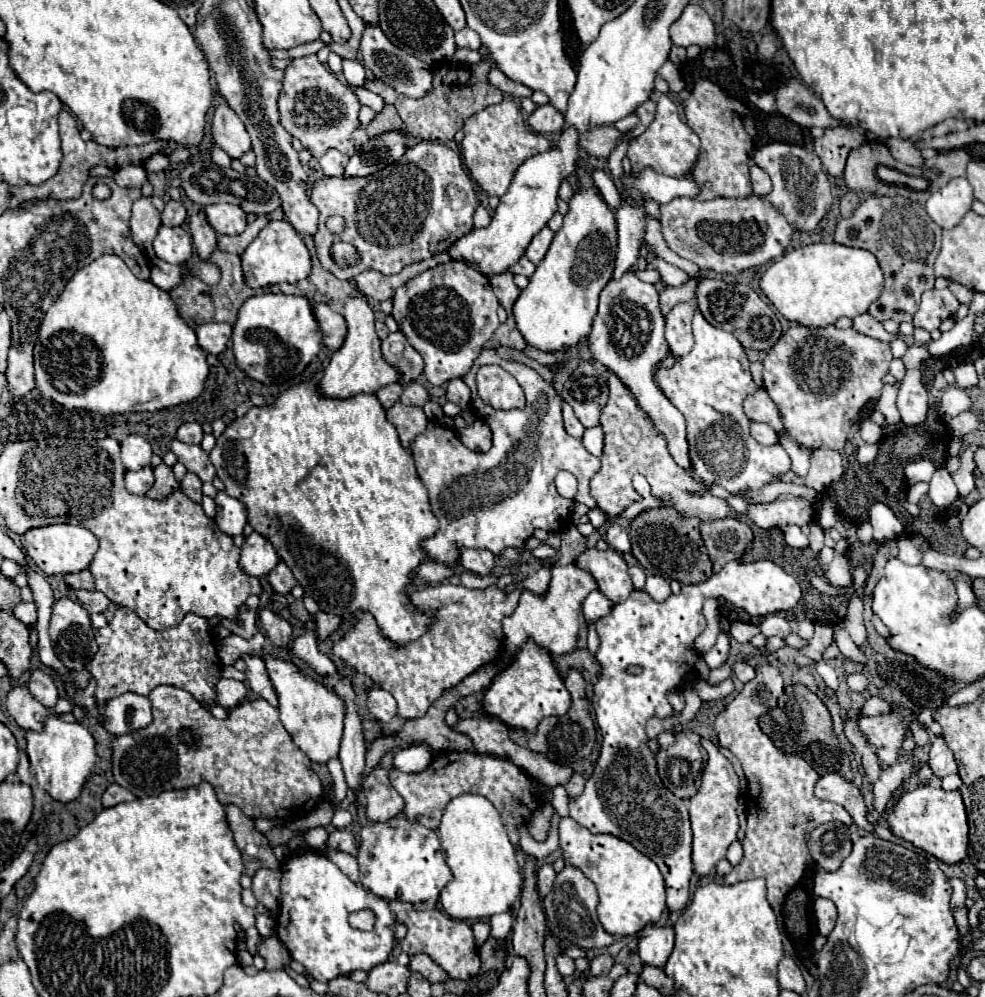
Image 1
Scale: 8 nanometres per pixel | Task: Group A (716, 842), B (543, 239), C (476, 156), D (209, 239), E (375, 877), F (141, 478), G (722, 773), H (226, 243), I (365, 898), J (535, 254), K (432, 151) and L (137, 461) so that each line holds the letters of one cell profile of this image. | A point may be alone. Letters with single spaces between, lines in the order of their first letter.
A G
B J
C
D
E
F
H
I
K
L

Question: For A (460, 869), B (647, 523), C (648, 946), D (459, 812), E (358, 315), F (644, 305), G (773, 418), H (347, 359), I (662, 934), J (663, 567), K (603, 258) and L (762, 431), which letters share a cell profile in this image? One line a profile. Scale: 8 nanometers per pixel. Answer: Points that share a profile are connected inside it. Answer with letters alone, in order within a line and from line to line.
A D
B J
C I
E H
F
G
K
L

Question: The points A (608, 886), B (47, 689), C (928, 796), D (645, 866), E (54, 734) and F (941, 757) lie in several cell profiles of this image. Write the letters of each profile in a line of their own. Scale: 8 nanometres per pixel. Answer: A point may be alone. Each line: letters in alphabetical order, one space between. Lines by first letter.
A D
B
C
E
F

